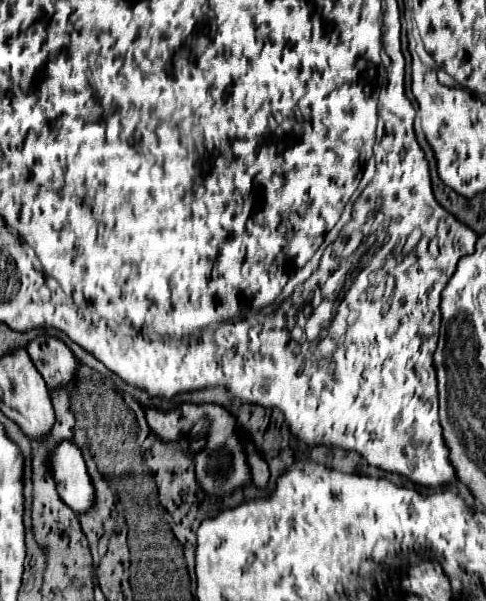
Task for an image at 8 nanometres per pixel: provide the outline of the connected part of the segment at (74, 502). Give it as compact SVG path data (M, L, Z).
M64 441L52 457L52 473L58 481L58 493L62 501L76 513L86 513L96 505L96 487L86 471L82 451Z

